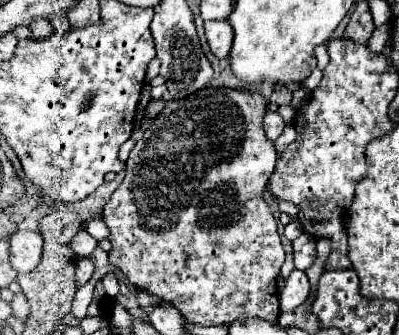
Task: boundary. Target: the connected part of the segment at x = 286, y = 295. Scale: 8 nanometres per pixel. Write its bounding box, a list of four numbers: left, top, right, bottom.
[281,269,311,311]

